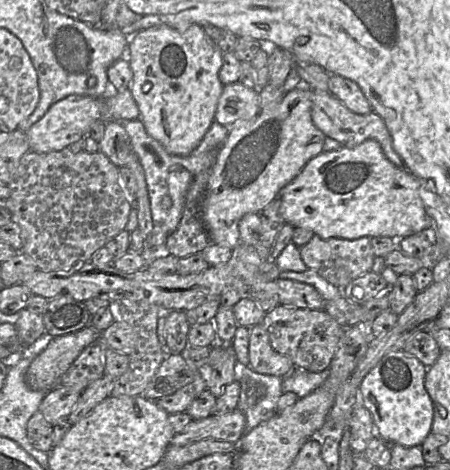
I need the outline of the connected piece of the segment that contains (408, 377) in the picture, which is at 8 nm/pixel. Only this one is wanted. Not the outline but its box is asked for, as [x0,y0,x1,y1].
[358,351,433,447]

